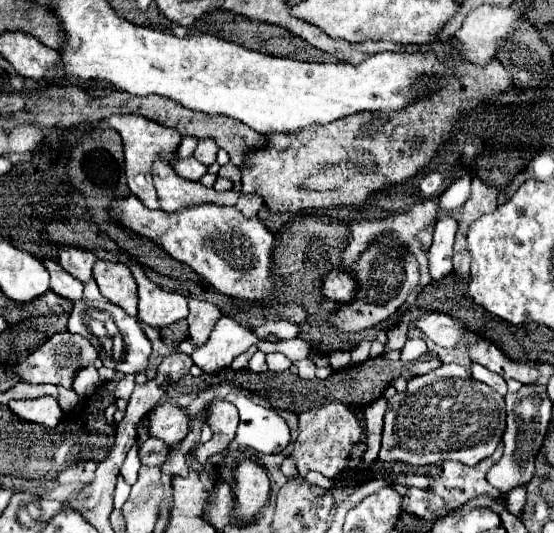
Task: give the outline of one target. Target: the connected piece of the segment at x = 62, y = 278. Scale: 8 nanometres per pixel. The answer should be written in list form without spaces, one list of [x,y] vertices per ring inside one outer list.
[[[44,258],[42,264],[46,266],[46,270],[48,270],[48,274],[50,274],[50,290],[52,290],[52,292],[56,292],[58,296],[64,296],[64,298],[68,298],[68,300],[72,300],[72,302],[76,302],[76,300],[82,298],[84,284],[82,284],[78,278],[74,278],[74,276],[68,274],[66,270],[62,270],[62,266],[56,264],[56,262],[50,260],[50,258]]]

